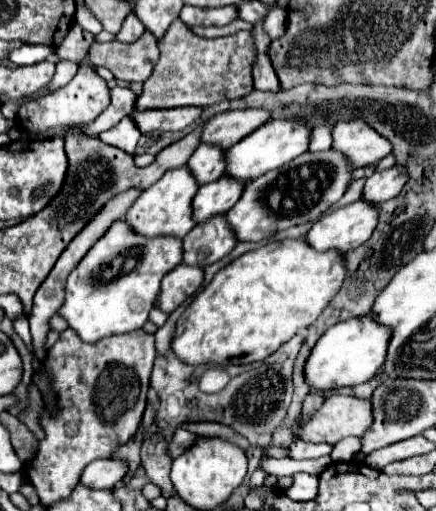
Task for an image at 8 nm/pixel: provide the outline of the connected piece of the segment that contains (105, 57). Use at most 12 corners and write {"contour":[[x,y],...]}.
{"contour":[[153,33],[95,41],[89,55],[117,81],[143,83],[159,59]]}

